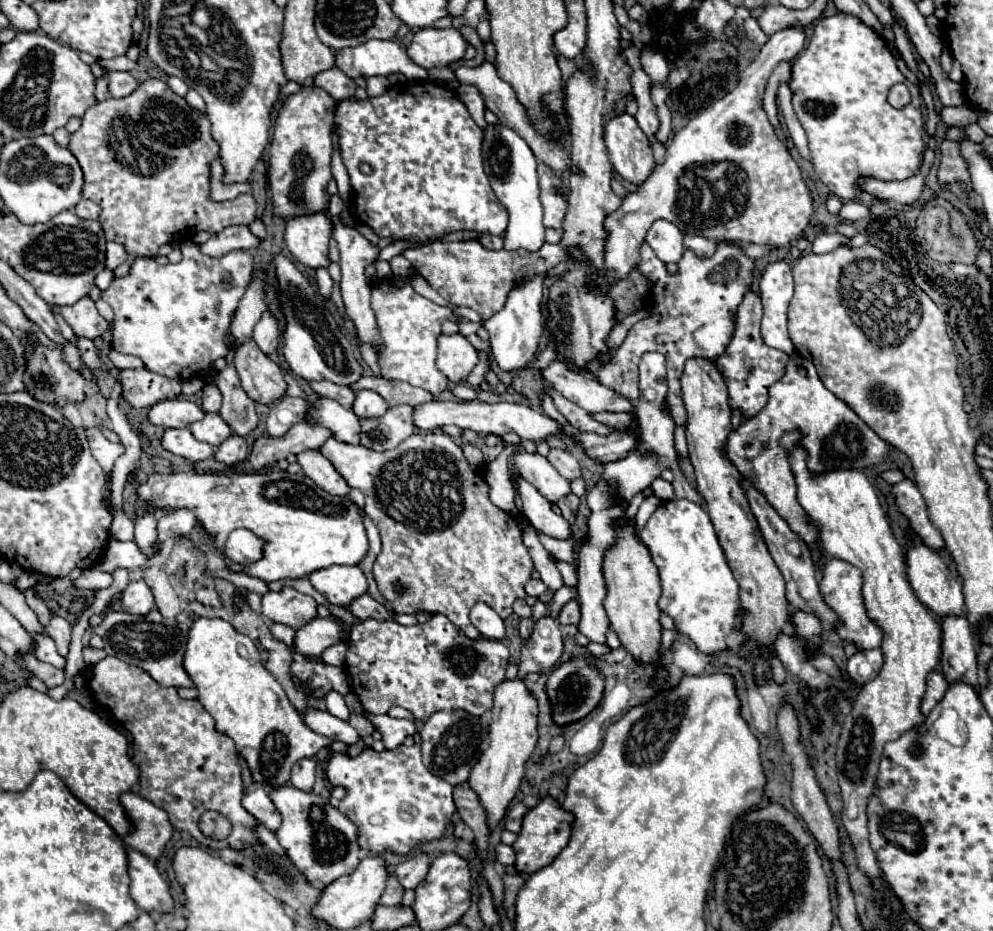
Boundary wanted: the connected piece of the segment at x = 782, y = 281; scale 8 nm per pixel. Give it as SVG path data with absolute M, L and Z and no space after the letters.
M781 259L765 267L759 293L765 309L761 321L763 341L789 357L795 357L797 351L787 333L787 305L793 297L793 275L787 261Z

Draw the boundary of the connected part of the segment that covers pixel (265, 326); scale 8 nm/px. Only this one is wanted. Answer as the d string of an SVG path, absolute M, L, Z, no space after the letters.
M265 313L261 317L261 321L255 325L253 339L259 345L259 349L263 353L267 353L267 355L277 349L277 343L279 343L279 327L277 327L277 321L271 319L269 313Z

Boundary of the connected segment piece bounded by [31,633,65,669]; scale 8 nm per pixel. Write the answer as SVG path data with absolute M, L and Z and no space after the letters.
M31 633L33 637L33 655L43 661L43 663L49 663L57 669L63 669L65 667L65 659L55 651L55 641L49 637L49 635L35 635Z

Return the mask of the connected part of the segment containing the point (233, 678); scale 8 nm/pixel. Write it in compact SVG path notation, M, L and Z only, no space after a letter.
M195 619L183 655L183 667L197 689L197 701L215 719L215 729L231 737L237 753L247 761L251 777L267 789L289 783L291 767L305 757L317 755L333 739L307 729L289 703L281 685L261 665L259 651L247 635L235 631L223 619Z

